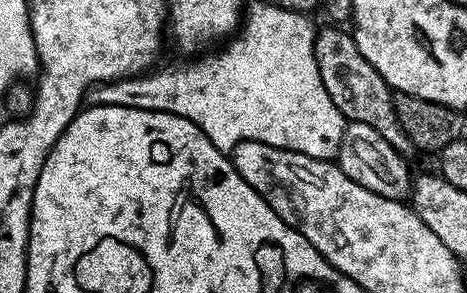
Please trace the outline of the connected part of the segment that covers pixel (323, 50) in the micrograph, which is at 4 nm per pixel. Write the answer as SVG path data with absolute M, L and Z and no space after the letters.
M343 26L320 27L315 34L315 57L317 58L317 70L321 74L321 82L325 90L329 90L329 98L333 98L333 106L341 110L344 121L353 123L365 123L377 130L382 138L389 142L390 146L402 154L412 151L411 140L401 130L399 119L395 113L395 96L392 88L387 85L385 78L373 70L373 66L361 54L354 35L347 32Z

